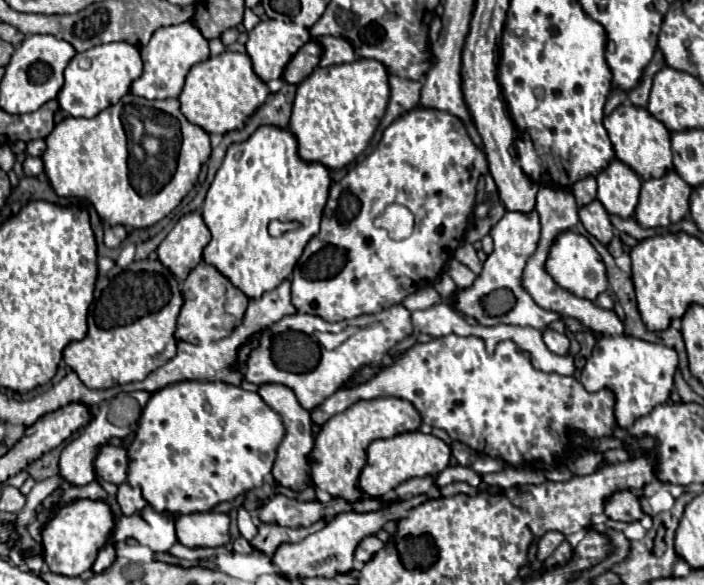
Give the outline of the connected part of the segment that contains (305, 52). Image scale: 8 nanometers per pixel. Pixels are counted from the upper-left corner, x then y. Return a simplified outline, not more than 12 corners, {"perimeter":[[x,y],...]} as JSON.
{"perimeter":[[307,42],[287,64],[283,80],[303,82],[319,62],[321,46]]}

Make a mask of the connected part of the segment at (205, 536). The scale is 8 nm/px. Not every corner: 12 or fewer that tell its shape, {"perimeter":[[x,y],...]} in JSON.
{"perimeter":[[227,514],[177,518],[177,540],[189,548],[229,542]]}

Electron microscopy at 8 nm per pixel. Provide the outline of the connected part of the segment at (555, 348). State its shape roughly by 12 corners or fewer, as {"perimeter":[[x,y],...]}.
{"perimeter":[[555,330],[543,332],[543,342],[559,356],[569,354],[569,340]]}

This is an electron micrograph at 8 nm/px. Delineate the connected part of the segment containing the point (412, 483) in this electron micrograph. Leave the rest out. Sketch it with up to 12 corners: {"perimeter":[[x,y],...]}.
{"perimeter":[[433,476],[411,478],[395,488],[399,498],[427,492]]}

